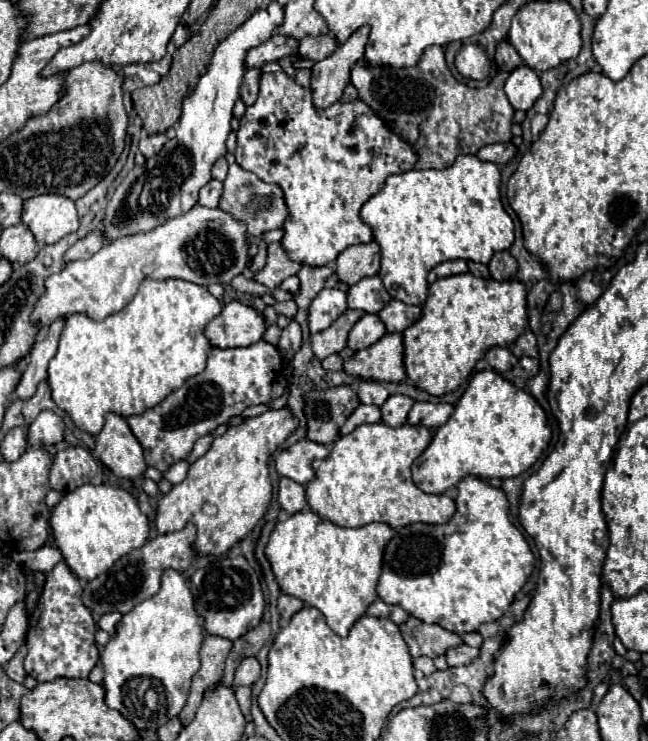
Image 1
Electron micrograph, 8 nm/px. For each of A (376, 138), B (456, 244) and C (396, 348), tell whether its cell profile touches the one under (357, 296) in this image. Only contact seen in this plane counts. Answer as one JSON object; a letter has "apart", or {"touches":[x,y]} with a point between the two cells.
{"A":"apart","B":{"touches":[384,286]},"C":"apart"}

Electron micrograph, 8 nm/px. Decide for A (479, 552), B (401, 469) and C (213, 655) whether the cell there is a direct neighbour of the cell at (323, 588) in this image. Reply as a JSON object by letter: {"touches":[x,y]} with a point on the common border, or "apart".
{"A":{"touches":[382,563]},"B":{"touches":[349,526]},"C":"apart"}

